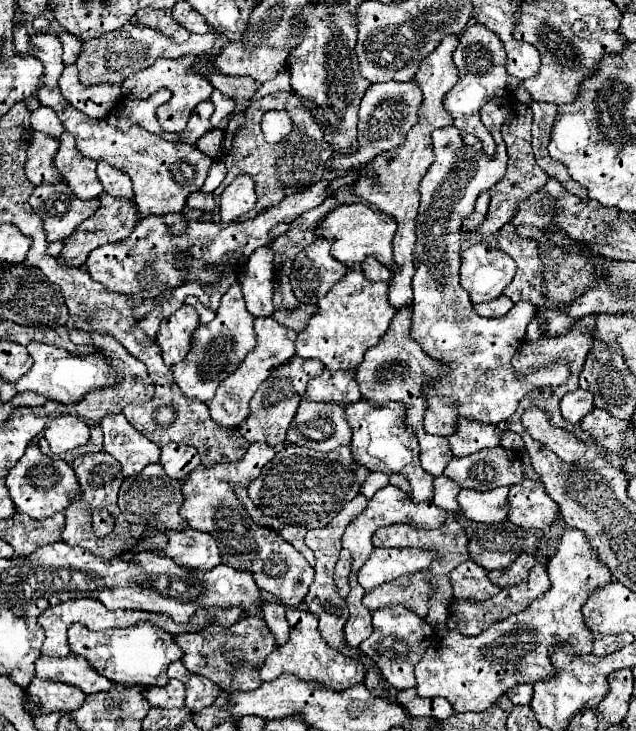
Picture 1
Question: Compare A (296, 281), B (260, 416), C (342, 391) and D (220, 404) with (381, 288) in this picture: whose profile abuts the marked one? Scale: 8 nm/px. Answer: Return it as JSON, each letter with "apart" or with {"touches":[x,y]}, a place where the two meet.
{"A":{"touches":[332,285]},"B":{"touches":[312,358]},"C":{"touches":[340,369]},"D":{"touches":[294,344]}}

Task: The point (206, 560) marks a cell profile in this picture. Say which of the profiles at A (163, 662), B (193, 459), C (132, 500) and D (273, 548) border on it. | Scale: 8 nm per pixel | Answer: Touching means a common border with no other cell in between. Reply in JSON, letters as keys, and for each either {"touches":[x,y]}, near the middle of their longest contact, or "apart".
{"A":"apart","B":"apart","C":{"touches":[175,529]},"D":{"touches":[211,537]}}

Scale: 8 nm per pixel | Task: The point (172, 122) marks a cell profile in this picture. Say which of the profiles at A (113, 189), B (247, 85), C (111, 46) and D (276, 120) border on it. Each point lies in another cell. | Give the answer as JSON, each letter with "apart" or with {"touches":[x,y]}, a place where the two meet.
{"A":"apart","B":{"touches":[209,82]},"C":{"touches":[155,60]},"D":"apart"}

